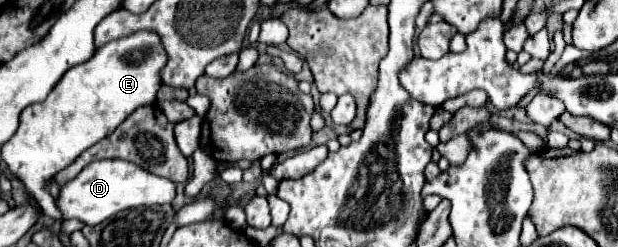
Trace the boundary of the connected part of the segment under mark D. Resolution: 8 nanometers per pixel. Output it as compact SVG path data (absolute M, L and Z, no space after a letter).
M96 160L90 162L74 180L62 186L60 196L56 198L56 206L62 212L64 220L80 220L86 226L96 226L106 218L130 210L136 206L152 206L152 204L168 204L176 194L176 184L138 168L126 160Z

